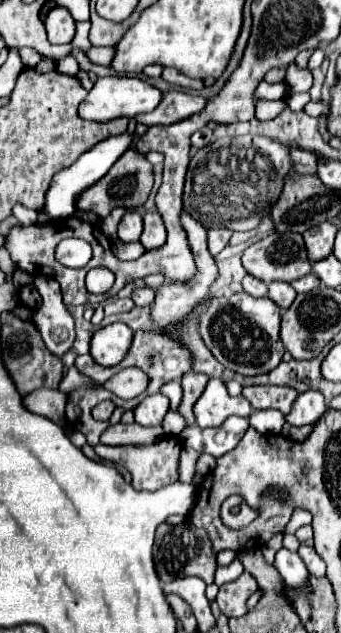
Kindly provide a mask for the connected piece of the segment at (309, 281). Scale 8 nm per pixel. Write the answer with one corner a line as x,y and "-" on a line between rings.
309,273
309,275
301,277
301,279
295,279
291,285
293,285
293,289
295,289
297,293
307,293
307,291
319,287
319,277
317,277
315,273

